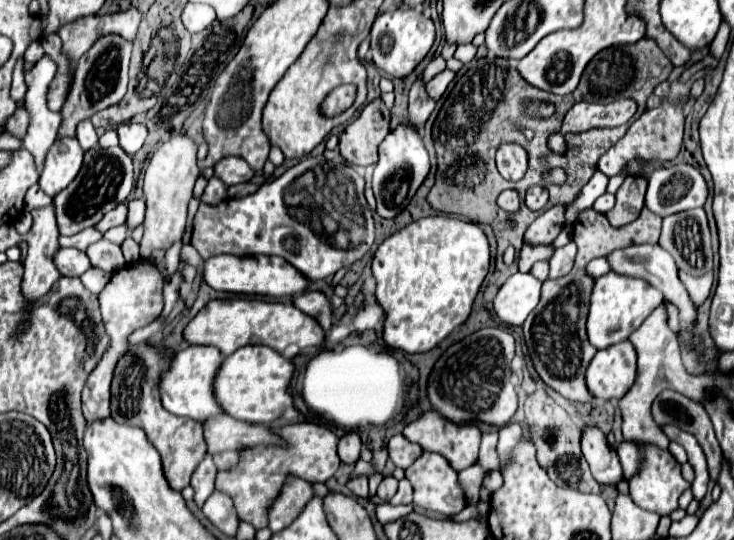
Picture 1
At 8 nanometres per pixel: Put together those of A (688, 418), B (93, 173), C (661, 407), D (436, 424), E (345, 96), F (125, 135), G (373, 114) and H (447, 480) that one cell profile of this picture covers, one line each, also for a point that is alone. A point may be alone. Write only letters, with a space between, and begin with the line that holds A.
A C
B
D
E
F
G
H

